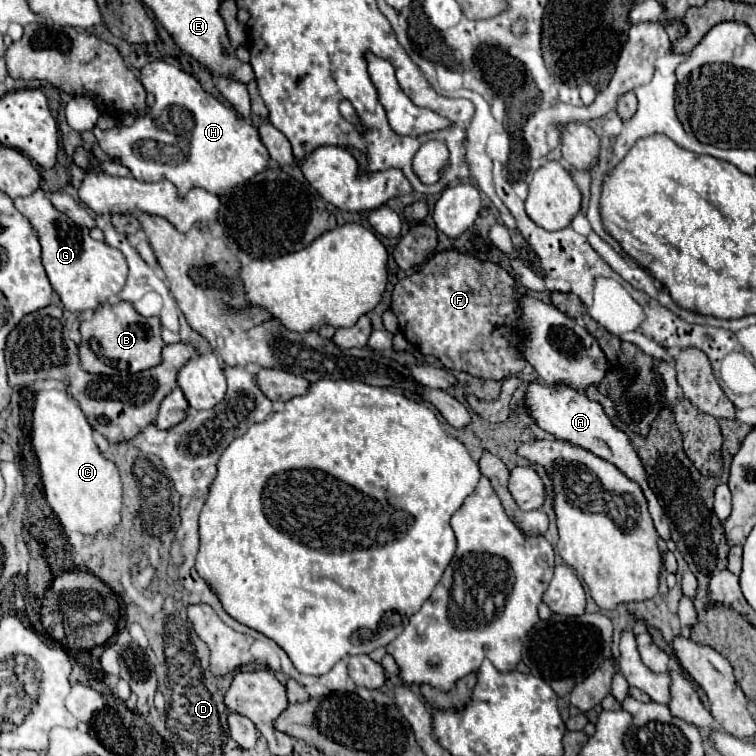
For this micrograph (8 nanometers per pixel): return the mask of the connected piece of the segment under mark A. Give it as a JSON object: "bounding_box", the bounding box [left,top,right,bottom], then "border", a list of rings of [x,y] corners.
{"bounding_box":[525,383,669,539],"border":[[[531,383],[525,397],[527,397],[527,407],[531,409],[531,415],[535,417],[537,425],[541,429],[553,433],[557,439],[579,445],[579,447],[595,453],[597,457],[611,461],[613,465],[617,465],[621,469],[621,473],[625,473],[631,481],[635,481],[645,493],[645,499],[649,503],[649,513],[653,517],[657,533],[661,535],[661,539],[669,539],[669,521],[663,515],[663,509],[659,507],[657,497],[647,483],[647,473],[645,473],[643,461],[639,459],[637,449],[633,447],[629,435],[623,433],[621,429],[617,429],[611,423],[611,419],[607,417],[601,403],[591,401],[585,393],[579,393],[579,391],[575,391],[571,387],[565,387],[565,385],[537,385],[537,383]]]}

